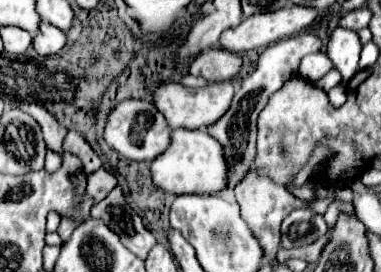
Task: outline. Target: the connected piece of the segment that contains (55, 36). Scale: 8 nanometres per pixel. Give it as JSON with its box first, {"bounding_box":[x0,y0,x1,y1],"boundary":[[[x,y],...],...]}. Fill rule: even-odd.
{"bounding_box":[33,23,67,55],"boundary":[[[41,23],[39,33],[33,37],[33,49],[41,55],[55,55],[67,43],[65,31],[53,27],[51,23]]]}

